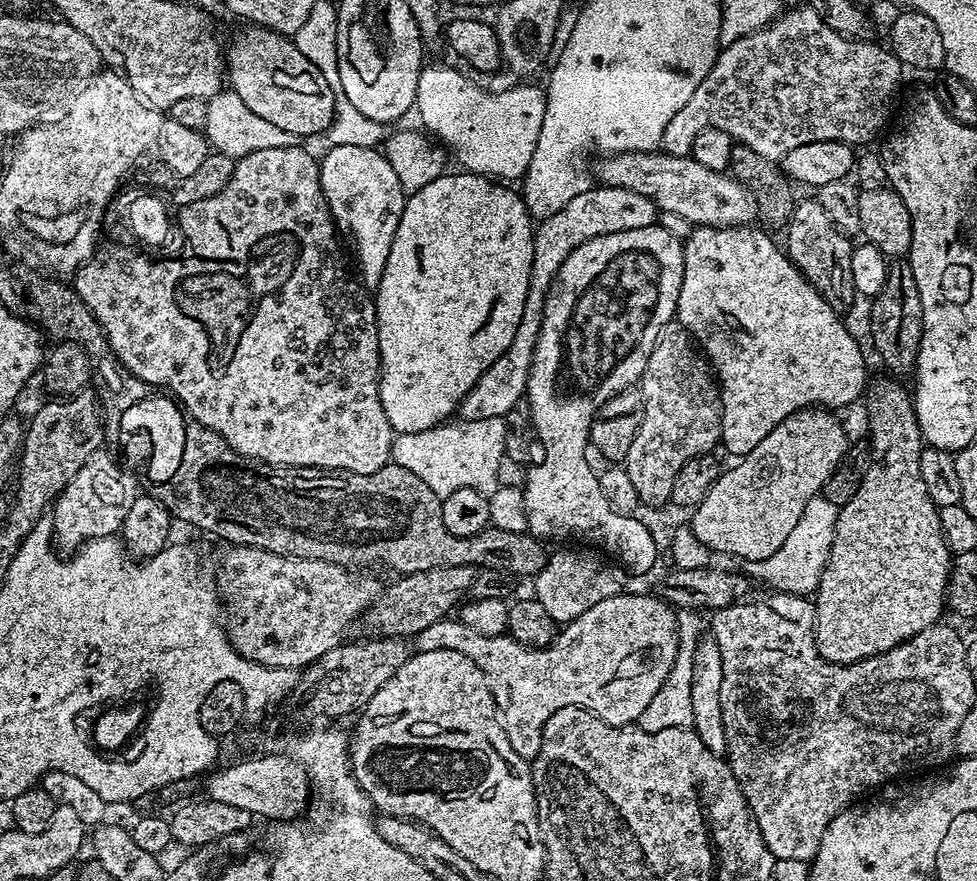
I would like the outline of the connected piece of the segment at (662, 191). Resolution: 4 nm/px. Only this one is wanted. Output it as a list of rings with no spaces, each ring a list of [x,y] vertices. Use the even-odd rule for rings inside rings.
[[[620,150],[617,156],[608,156],[596,168],[596,176],[601,185],[625,188],[644,195],[653,201],[661,213],[673,212],[685,216],[692,226],[748,226],[754,220],[754,205],[747,188],[739,180],[724,172],[715,172],[693,159],[691,155],[667,156],[663,150],[636,152]]]

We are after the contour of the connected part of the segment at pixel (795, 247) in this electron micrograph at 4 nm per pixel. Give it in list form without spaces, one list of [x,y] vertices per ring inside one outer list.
[[[814,198],[801,199],[797,203],[792,219],[787,225],[787,232],[786,255],[796,265],[797,273],[808,279],[810,286],[818,290],[820,297],[837,314],[850,311],[852,303],[858,300],[852,269],[853,241],[832,224]]]

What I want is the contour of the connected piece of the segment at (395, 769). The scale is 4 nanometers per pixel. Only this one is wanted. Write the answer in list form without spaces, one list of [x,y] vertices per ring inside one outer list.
[[[435,648],[429,652],[416,652],[409,655],[405,664],[397,669],[393,676],[369,699],[369,704],[359,710],[354,720],[354,727],[348,737],[348,756],[359,791],[364,796],[365,794],[368,795],[368,800],[374,807],[381,808],[382,811],[380,812],[387,814],[389,817],[407,818],[411,821],[422,822],[425,828],[431,829],[437,836],[445,840],[450,847],[453,847],[458,854],[463,856],[467,852],[482,854],[484,847],[494,846],[496,836],[502,835],[500,832],[495,832],[496,828],[502,827],[498,823],[502,814],[513,812],[520,804],[519,780],[532,780],[529,761],[519,756],[514,750],[510,738],[506,738],[484,671],[473,660],[466,658],[466,654],[462,654],[458,650]]]

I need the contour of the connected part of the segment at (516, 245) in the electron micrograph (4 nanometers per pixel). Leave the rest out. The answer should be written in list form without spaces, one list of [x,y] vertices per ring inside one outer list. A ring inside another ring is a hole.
[[[471,170],[457,176],[439,176],[430,186],[411,193],[405,199],[402,218],[396,221],[394,242],[388,245],[388,261],[374,288],[376,302],[376,325],[378,326],[378,350],[380,351],[380,401],[382,410],[390,422],[393,433],[414,434],[430,430],[447,421],[457,411],[460,401],[475,386],[476,380],[514,340],[523,307],[526,306],[528,283],[530,282],[531,260],[534,258],[534,220],[530,217],[521,193],[515,187],[495,179],[481,176]]]

